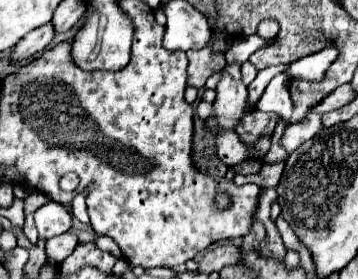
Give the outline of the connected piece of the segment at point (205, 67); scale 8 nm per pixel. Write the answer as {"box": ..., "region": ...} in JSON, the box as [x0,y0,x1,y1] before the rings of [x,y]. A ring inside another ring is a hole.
{"box":[186,42,226,88],"region":[[[212,42],[198,52],[186,52],[188,56],[188,86],[202,88],[208,78],[226,65],[224,54],[212,54]]]}

